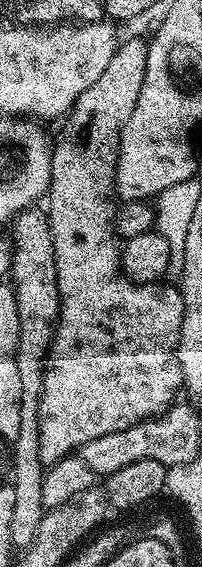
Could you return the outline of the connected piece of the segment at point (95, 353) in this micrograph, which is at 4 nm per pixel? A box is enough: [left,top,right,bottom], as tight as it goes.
[39,39,183,466]

